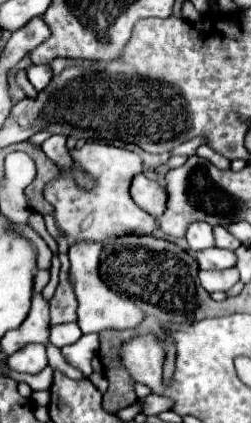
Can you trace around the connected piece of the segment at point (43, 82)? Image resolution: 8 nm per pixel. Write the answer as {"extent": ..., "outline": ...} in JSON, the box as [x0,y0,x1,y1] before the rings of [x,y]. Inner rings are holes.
{"extent":[27,65,53,91],"outline":[[[31,65],[27,69],[27,75],[29,75],[29,81],[33,83],[33,87],[37,91],[43,91],[53,77],[53,69],[51,69],[51,65]]]}

